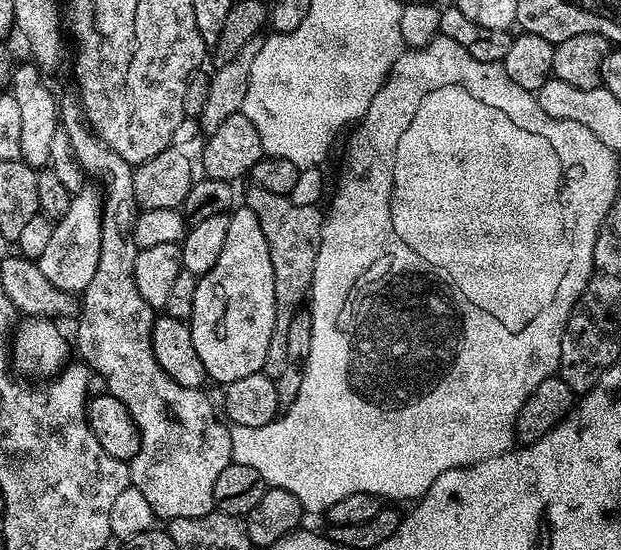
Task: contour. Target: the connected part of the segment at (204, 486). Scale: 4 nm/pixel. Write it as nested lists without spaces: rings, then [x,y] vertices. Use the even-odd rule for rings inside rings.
[[[71,92],[64,98],[61,98],[59,107],[59,116],[61,119],[61,128],[69,136],[73,144],[73,152],[77,152],[77,160],[81,164],[81,168],[88,175],[91,174],[95,178],[99,178],[98,185],[101,187],[103,196],[103,215],[101,216],[101,258],[97,260],[97,272],[93,272],[93,280],[89,280],[89,284],[83,289],[81,295],[81,309],[77,315],[77,323],[79,327],[75,330],[75,338],[73,334],[73,346],[79,349],[78,357],[86,362],[91,367],[96,375],[103,377],[106,393],[117,396],[117,400],[121,400],[121,404],[125,404],[125,408],[129,408],[129,416],[133,416],[133,420],[139,429],[139,451],[137,456],[133,456],[129,463],[131,467],[131,485],[137,488],[137,492],[142,492],[145,495],[145,500],[149,500],[149,508],[153,508],[156,519],[170,520],[172,518],[196,518],[197,516],[205,516],[215,510],[215,501],[213,500],[213,487],[217,485],[217,476],[221,476],[221,472],[225,472],[225,468],[233,460],[231,457],[231,430],[228,423],[221,417],[220,411],[203,395],[202,389],[194,390],[193,388],[185,388],[181,384],[177,384],[177,380],[173,380],[163,369],[161,364],[157,364],[157,356],[153,356],[153,344],[151,343],[151,333],[153,332],[153,324],[155,323],[157,314],[151,309],[149,304],[145,304],[145,300],[141,298],[141,292],[137,292],[137,284],[133,274],[133,266],[137,260],[140,249],[135,243],[135,221],[139,215],[140,208],[135,203],[133,196],[133,167],[131,163],[121,160],[121,156],[117,156],[117,152],[113,152],[113,148],[109,148],[96,134],[93,133],[91,127],[87,124],[87,119],[83,112],[83,104],[79,100],[78,93]]]

